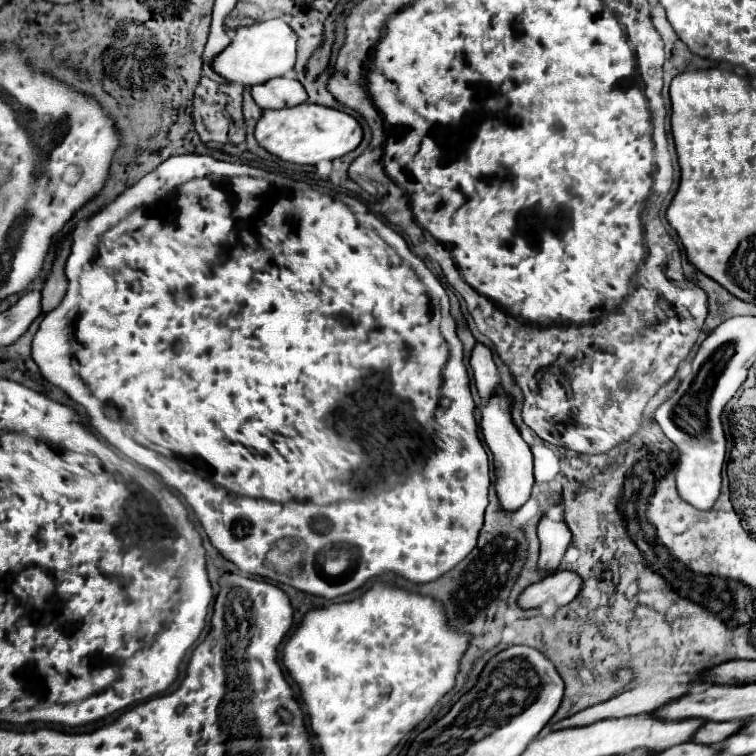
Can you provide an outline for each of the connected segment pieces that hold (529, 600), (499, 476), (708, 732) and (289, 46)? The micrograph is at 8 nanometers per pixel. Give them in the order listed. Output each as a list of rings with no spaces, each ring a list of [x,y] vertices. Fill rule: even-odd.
[[[558,570],[546,578],[542,578],[540,582],[528,586],[520,598],[518,604],[522,608],[536,608],[546,600],[552,600],[560,606],[570,604],[570,600],[574,600],[574,596],[578,596],[578,592],[582,590],[582,578],[572,572],[572,570]]]
[[[498,392],[496,396],[490,396],[490,400],[484,400],[482,408],[482,432],[488,448],[494,454],[494,466],[496,466],[496,492],[500,498],[502,508],[506,510],[518,510],[526,500],[530,498],[532,486],[534,486],[534,464],[532,464],[532,452],[530,446],[520,436],[518,428],[512,422],[512,404],[514,398],[506,392]],[[504,402],[504,406],[502,406]]]
[[[730,720],[730,722],[710,722],[704,728],[698,730],[698,734],[692,738],[694,742],[700,744],[720,744],[720,740],[726,740],[726,736],[730,736],[730,732],[738,732],[738,728],[742,728],[742,724],[746,724],[744,720]]]
[[[282,20],[256,22],[252,26],[234,30],[232,44],[214,58],[212,66],[222,78],[234,84],[244,84],[244,86],[264,84],[266,80],[294,72],[296,44],[298,44],[298,34]]]

